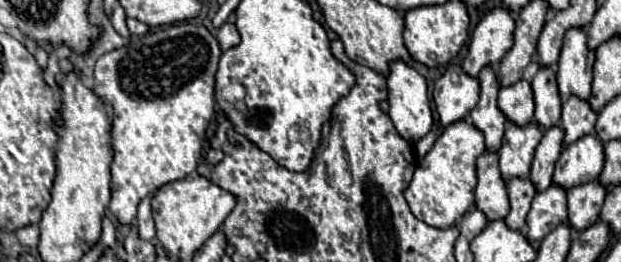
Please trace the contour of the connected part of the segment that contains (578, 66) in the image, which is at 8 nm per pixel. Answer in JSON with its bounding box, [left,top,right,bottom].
[558,28,596,98]

